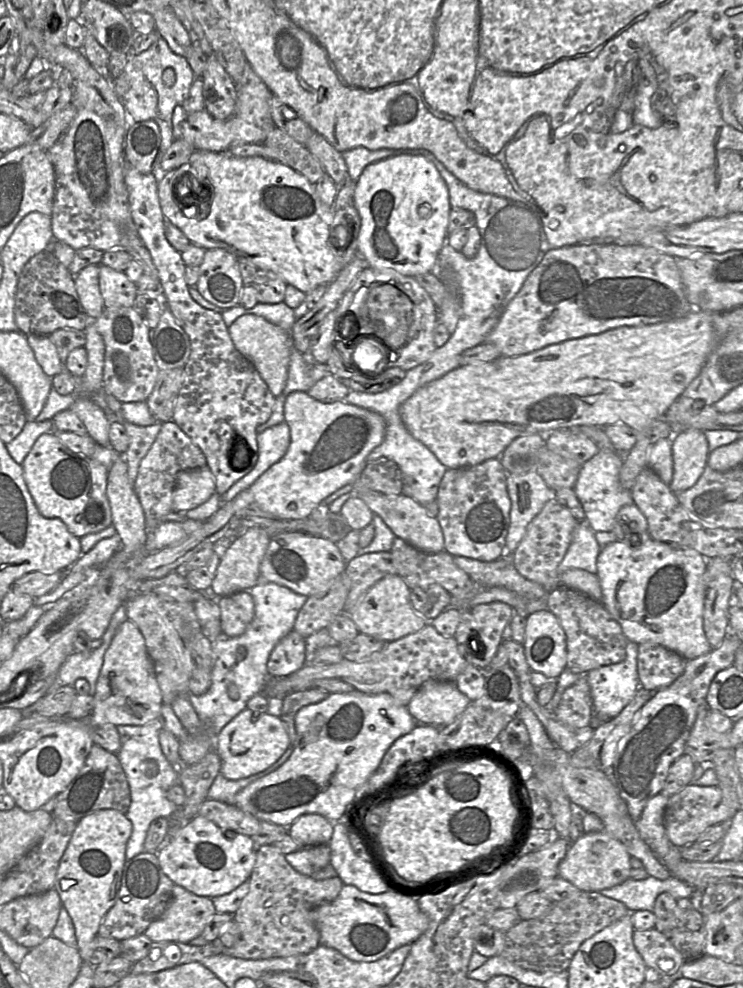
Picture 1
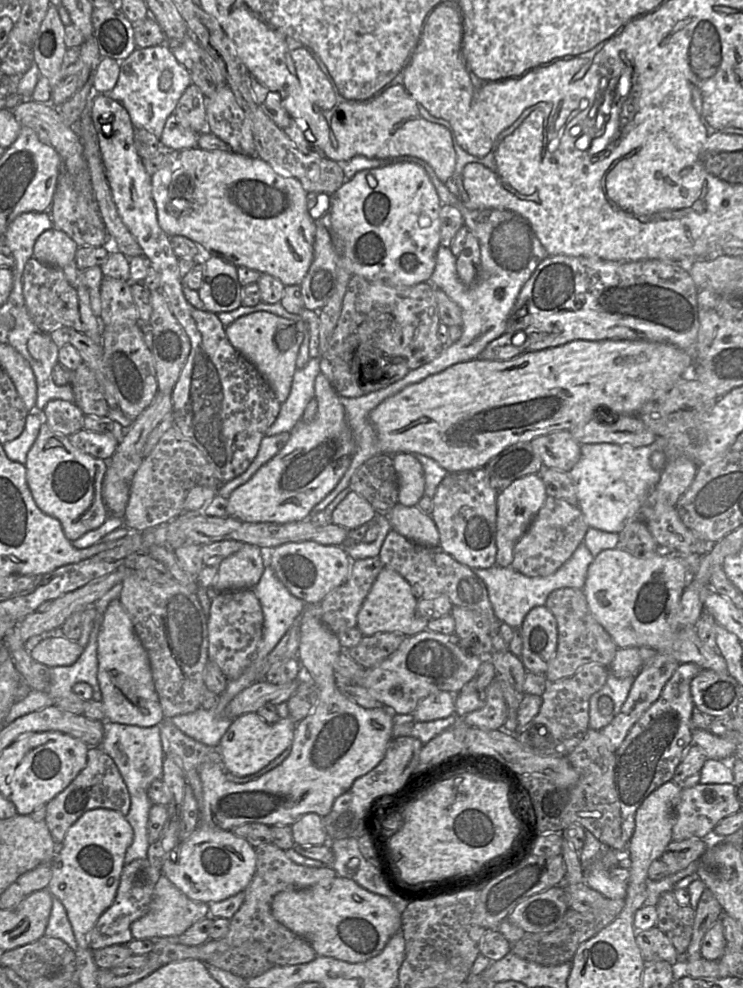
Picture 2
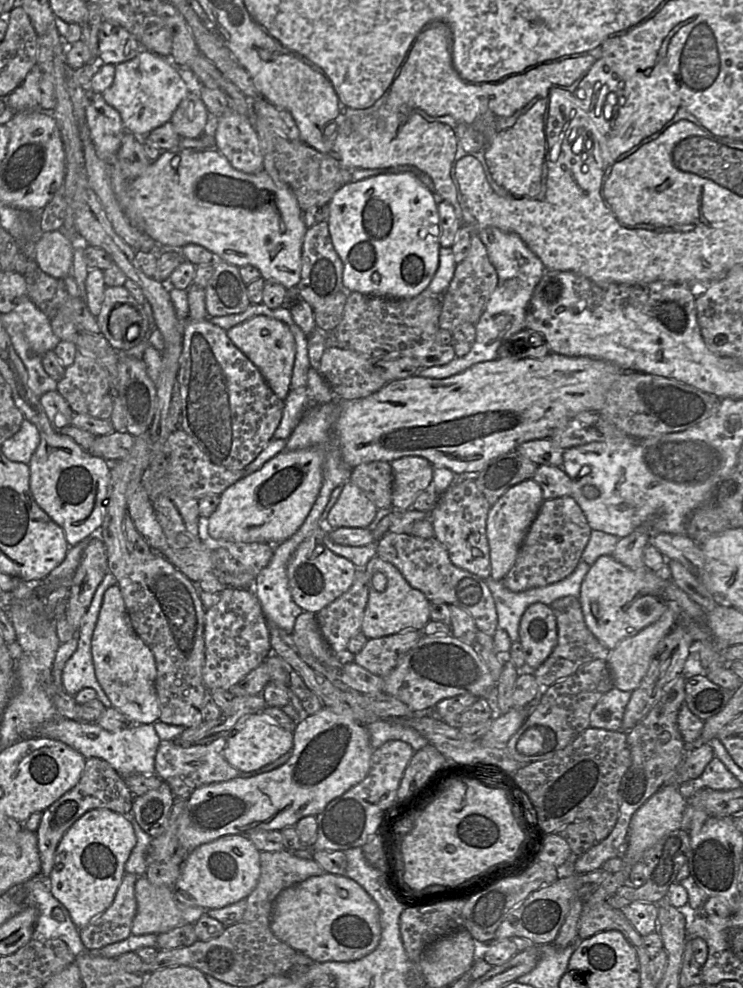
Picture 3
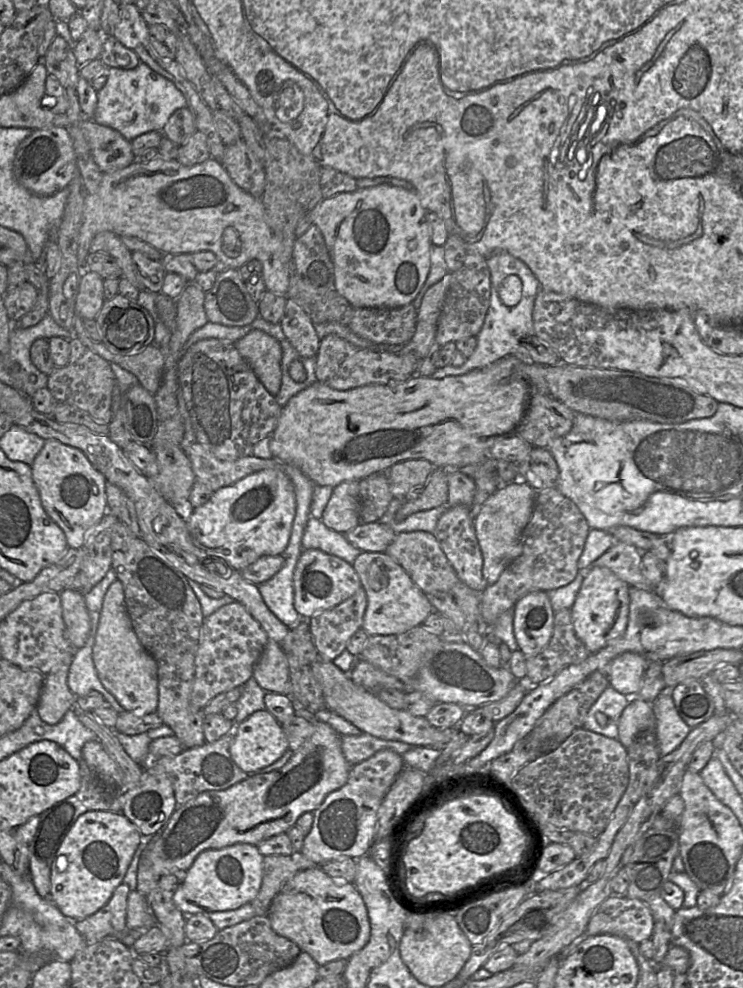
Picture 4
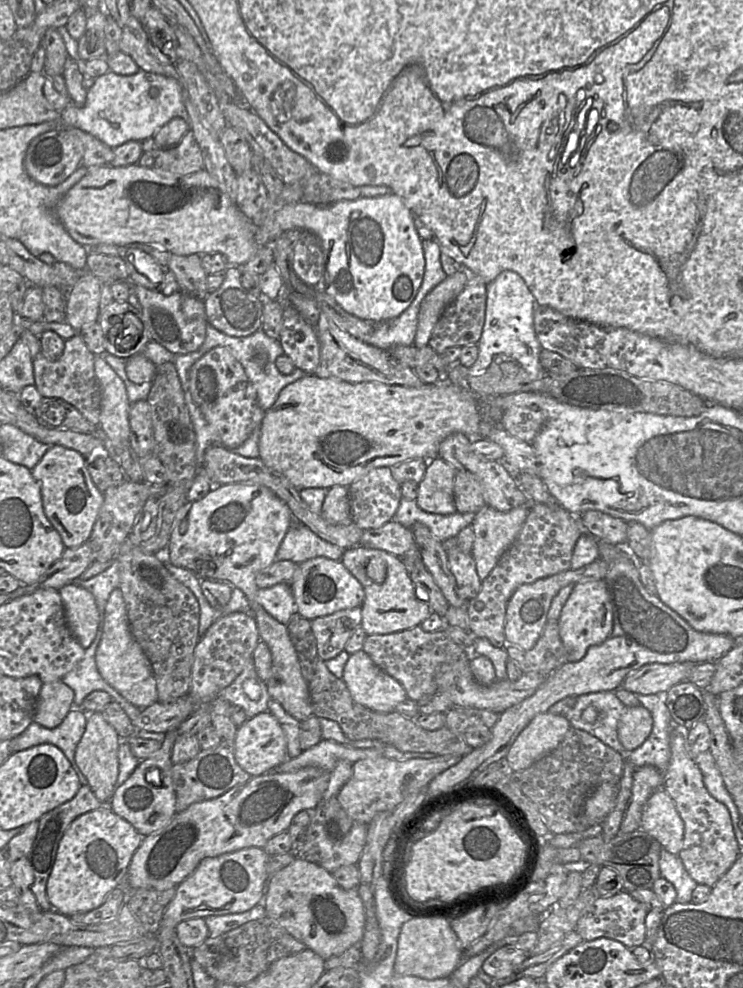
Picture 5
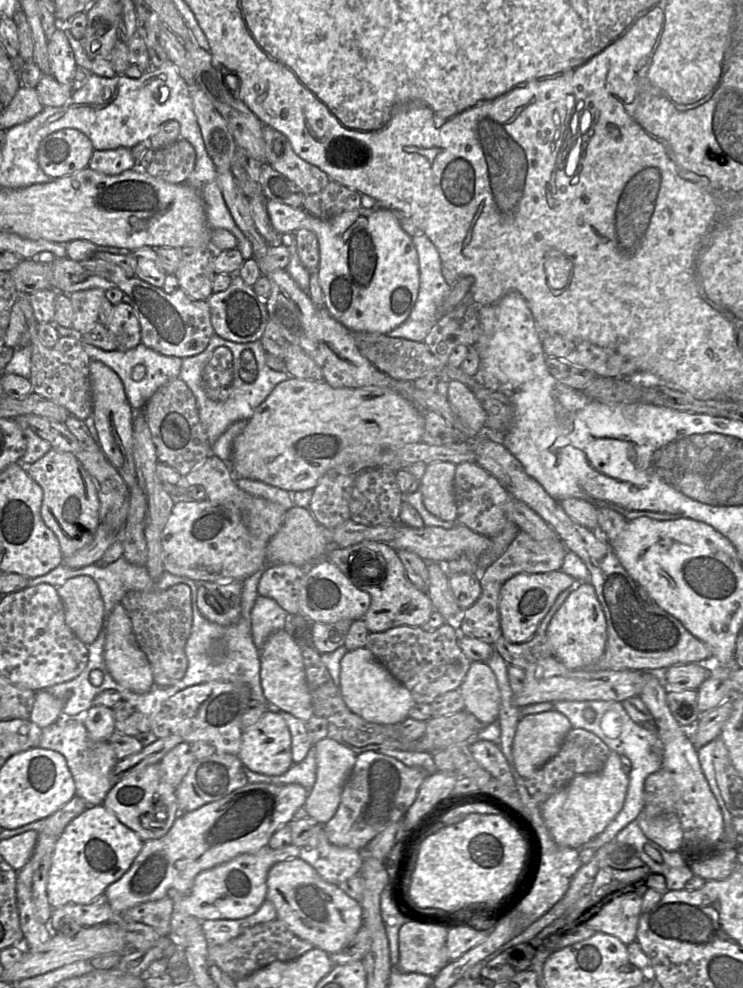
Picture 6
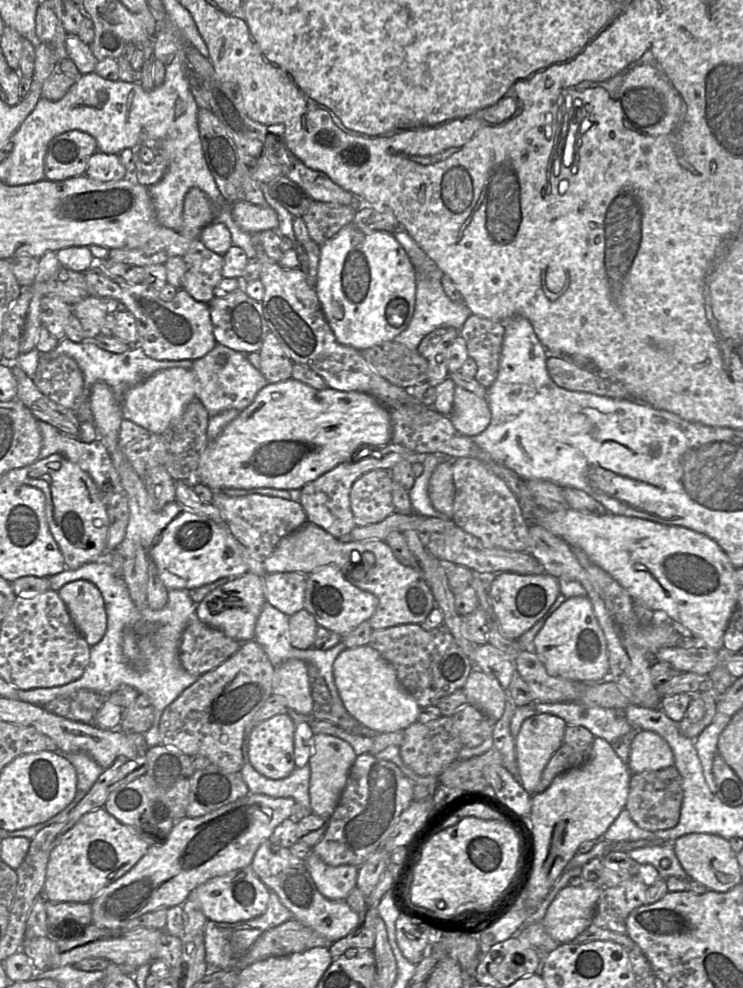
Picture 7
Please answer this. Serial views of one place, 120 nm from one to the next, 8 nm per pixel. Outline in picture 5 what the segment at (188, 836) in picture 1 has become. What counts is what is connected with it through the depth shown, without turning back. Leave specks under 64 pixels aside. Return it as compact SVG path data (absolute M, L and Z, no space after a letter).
M249 847L203 859L176 887L176 894L160 921L157 940L160 942L171 937L176 926L183 920L243 913L262 903L268 882L266 866L269 858L263 848Z

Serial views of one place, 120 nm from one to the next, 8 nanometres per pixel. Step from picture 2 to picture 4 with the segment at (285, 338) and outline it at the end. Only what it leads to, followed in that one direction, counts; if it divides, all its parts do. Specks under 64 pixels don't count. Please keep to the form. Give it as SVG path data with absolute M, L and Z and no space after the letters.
M256 329L234 345L266 390L275 396L282 380L280 343L271 335Z

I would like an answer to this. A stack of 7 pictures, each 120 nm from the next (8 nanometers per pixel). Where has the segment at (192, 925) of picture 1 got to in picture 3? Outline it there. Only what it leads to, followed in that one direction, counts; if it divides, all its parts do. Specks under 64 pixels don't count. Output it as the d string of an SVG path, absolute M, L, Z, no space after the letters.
M145 875L135 883L137 912L131 926L133 935L161 934L175 927L194 924L206 910L180 903L174 889L155 886Z

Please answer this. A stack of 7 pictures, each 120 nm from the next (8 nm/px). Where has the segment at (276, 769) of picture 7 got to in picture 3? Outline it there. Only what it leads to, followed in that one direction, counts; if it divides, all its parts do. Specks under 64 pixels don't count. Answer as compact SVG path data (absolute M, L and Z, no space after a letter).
M262 713L244 715L230 730L221 733L226 738L223 757L240 772L258 770L290 752L293 747L293 731L274 724Z

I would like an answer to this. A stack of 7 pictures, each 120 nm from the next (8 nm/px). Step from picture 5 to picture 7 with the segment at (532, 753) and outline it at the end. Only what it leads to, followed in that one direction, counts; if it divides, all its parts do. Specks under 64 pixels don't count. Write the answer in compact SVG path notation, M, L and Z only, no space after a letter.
M540 713L525 719L515 737L516 761L524 790L533 795L552 755L559 749L567 723Z

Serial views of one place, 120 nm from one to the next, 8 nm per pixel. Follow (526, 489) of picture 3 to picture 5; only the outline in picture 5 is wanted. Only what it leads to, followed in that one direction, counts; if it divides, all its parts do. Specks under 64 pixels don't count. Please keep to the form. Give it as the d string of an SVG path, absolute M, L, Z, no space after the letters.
M488 505L479 510L472 522L474 542L472 555L483 581L500 557L512 545L529 514L528 505L500 512Z

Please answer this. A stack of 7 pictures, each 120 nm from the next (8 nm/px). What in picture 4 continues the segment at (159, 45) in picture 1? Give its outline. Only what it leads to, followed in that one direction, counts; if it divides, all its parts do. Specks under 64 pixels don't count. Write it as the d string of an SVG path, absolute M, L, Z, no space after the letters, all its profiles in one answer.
M143 62L133 69L107 68L106 76L105 85L97 91L97 106L91 119L117 130L128 141L148 132L161 132L170 116L187 106L175 84Z

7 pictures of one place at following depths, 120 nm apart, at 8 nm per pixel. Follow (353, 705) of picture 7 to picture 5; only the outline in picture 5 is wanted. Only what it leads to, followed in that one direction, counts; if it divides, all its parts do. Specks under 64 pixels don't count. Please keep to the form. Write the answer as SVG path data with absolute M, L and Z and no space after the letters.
M364 650L350 654L342 679L356 703L376 712L390 713L407 698L403 686L379 668Z

